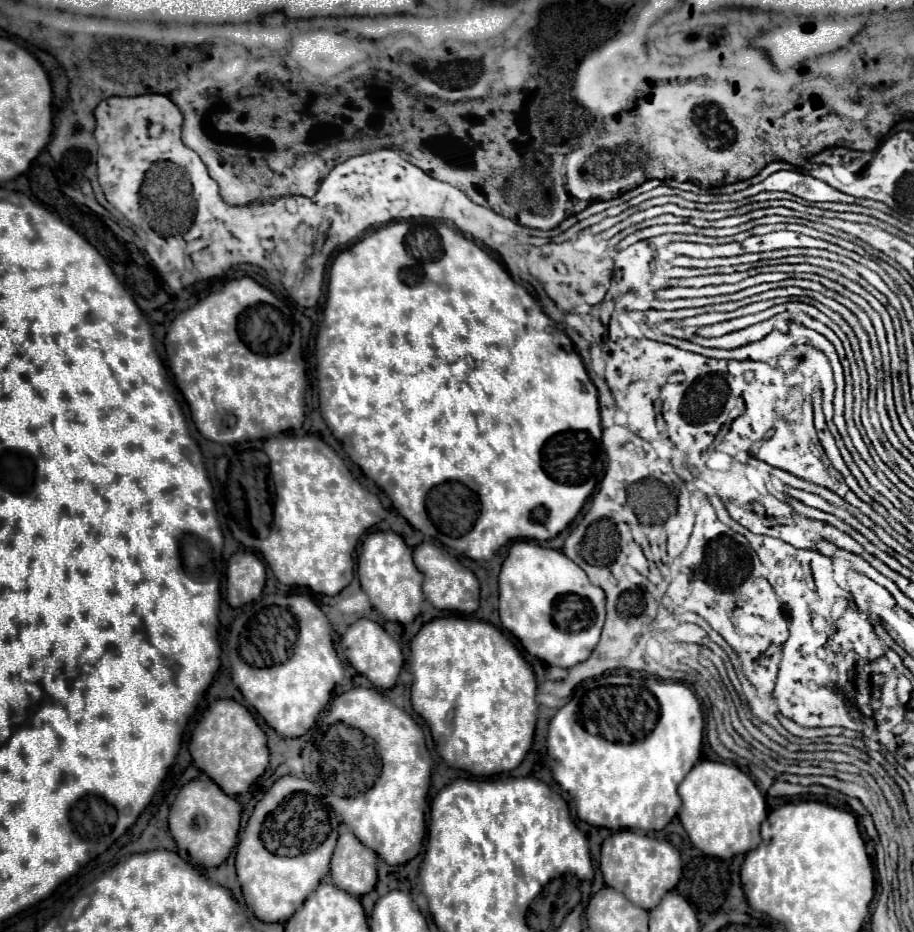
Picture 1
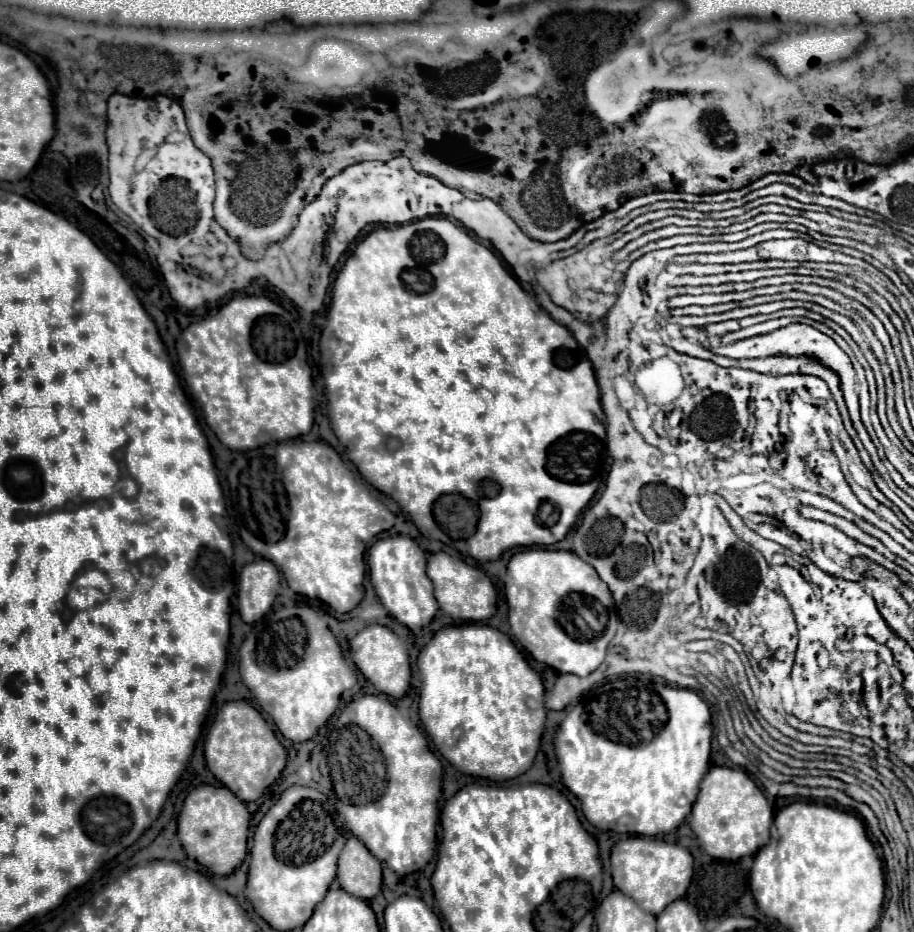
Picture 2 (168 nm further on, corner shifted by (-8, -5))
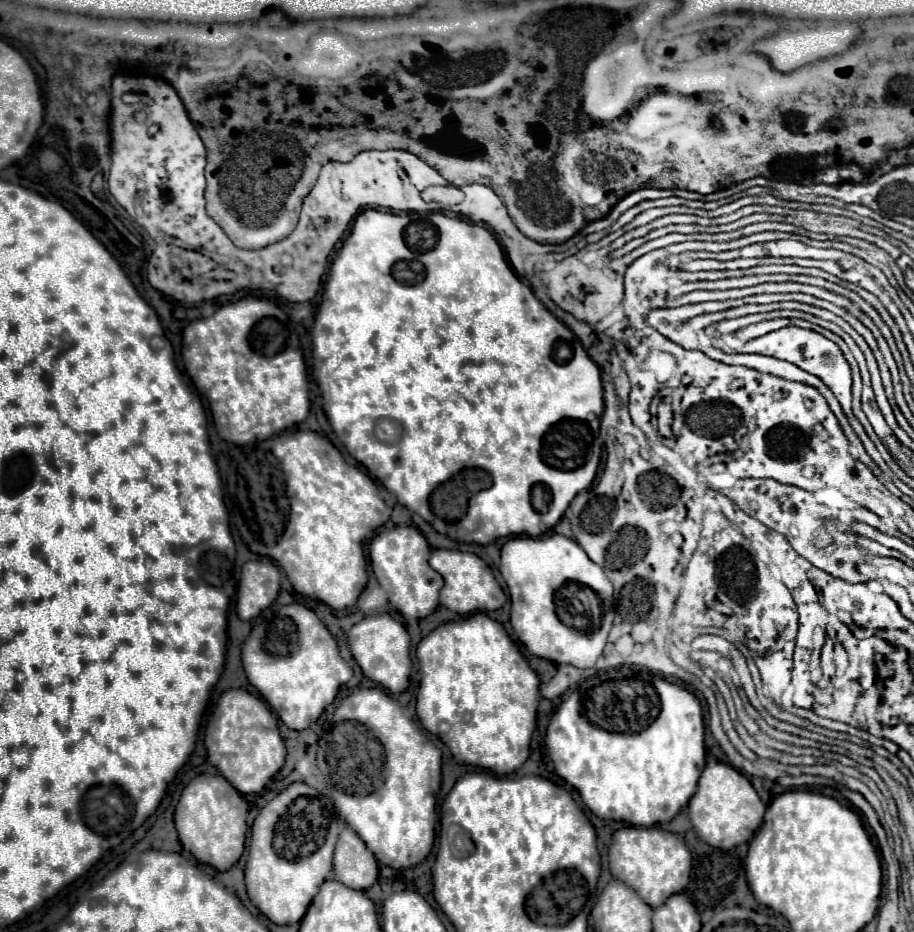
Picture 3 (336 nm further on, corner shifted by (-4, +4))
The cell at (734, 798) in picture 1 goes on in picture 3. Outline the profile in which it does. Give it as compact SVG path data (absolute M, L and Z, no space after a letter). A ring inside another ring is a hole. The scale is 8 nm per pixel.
M711 761L701 773L695 797L689 801L689 819L695 833L711 847L733 849L749 843L763 823L765 804L761 801L749 779L735 767L719 761Z

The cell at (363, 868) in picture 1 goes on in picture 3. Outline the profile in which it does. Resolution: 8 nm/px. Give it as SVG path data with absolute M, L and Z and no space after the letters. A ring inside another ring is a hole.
M349 827L339 833L339 841L333 855L333 871L343 885L359 891L369 889L377 881L379 871L373 853Z

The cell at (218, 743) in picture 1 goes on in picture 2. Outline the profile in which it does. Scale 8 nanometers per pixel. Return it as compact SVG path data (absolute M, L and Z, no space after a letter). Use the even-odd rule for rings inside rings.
M227 702L217 712L205 740L207 768L243 802L257 800L271 786L287 764L287 750L277 740L273 728L247 702Z

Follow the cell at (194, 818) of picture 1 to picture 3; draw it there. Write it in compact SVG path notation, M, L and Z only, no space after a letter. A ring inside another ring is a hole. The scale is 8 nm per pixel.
M197 775L181 793L175 807L175 829L185 851L217 871L231 869L245 849L247 801L221 775Z

